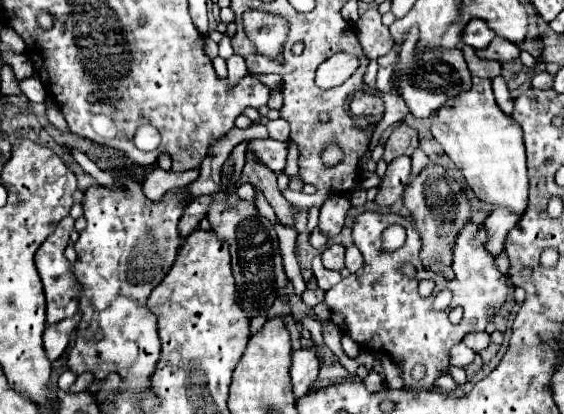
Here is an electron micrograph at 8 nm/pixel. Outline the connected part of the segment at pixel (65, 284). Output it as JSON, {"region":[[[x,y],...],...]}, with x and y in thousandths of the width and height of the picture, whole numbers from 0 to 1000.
{"region":[[[117,522],[96,556],[96,565],[85,570],[85,580],[67,599],[64,609],[64,647],[78,686],[78,710],[82,710],[82,754],[85,754],[85,783],[99,783],[113,768],[124,768],[138,754],[138,715],[142,715],[142,691],[135,686],[128,657],[124,657],[124,633],[113,618],[113,599],[121,594],[124,560],[131,556],[131,527]]]}

